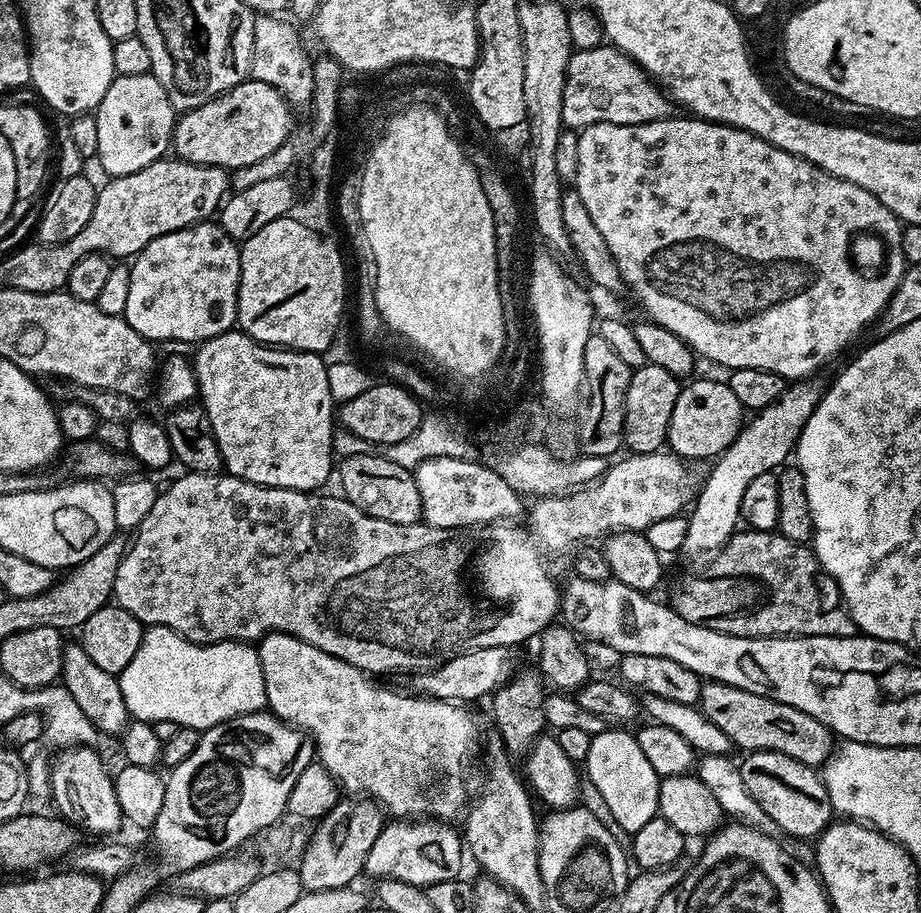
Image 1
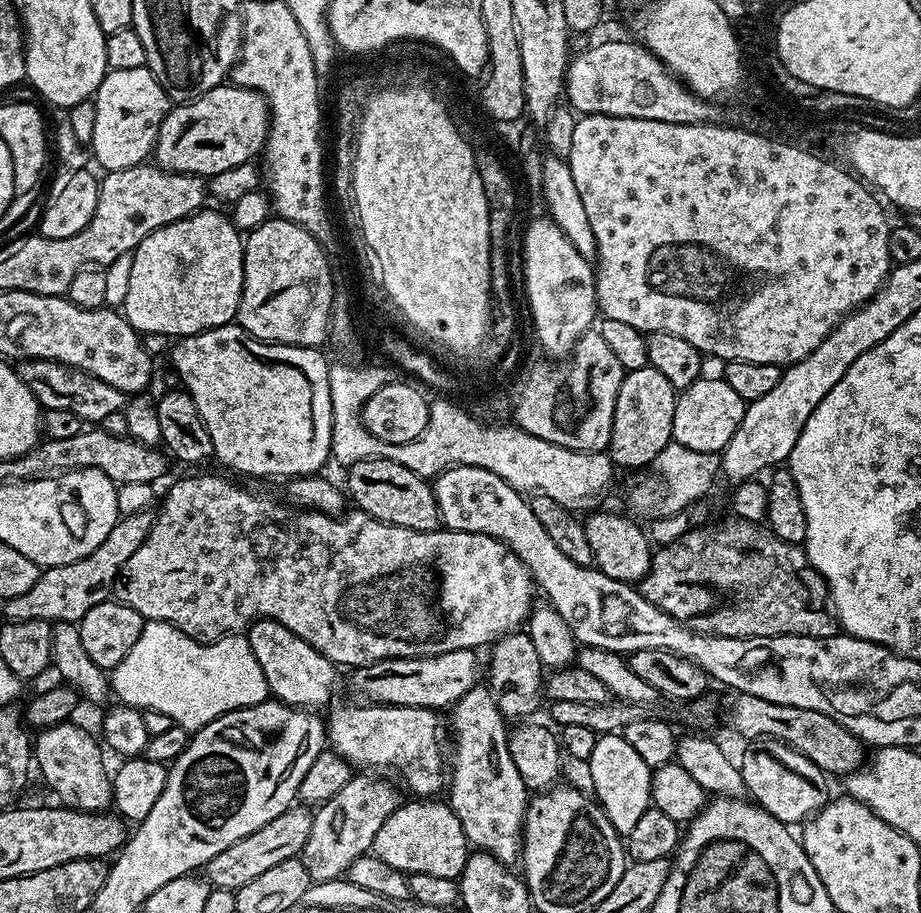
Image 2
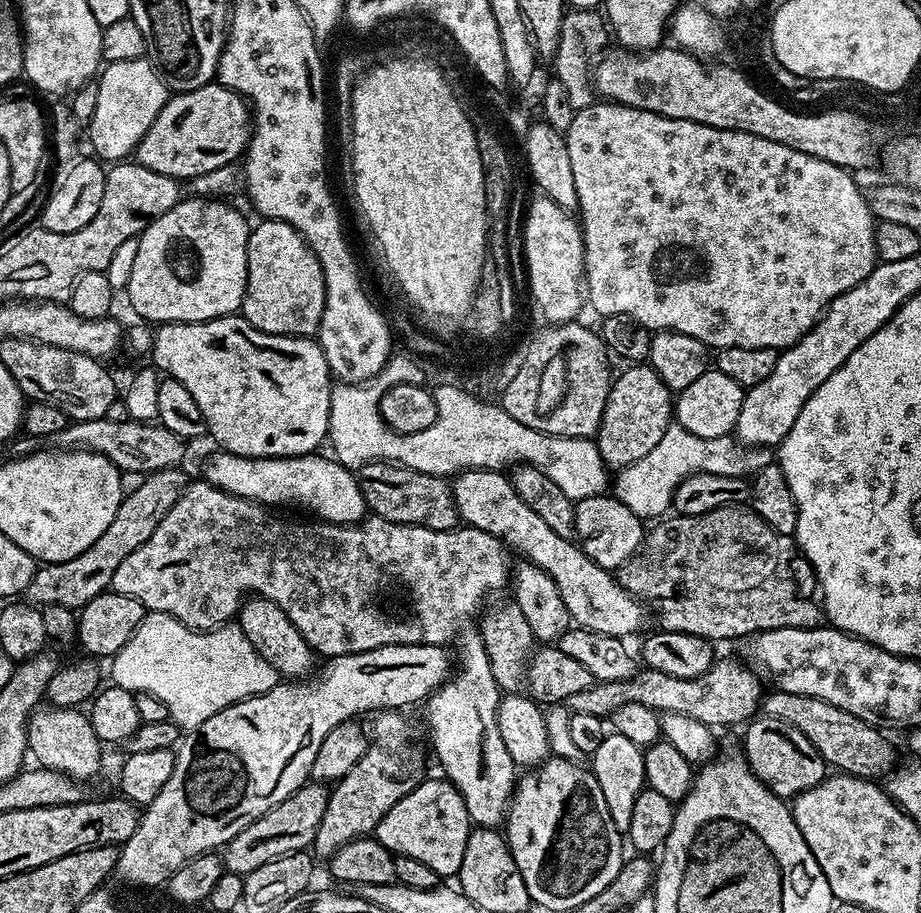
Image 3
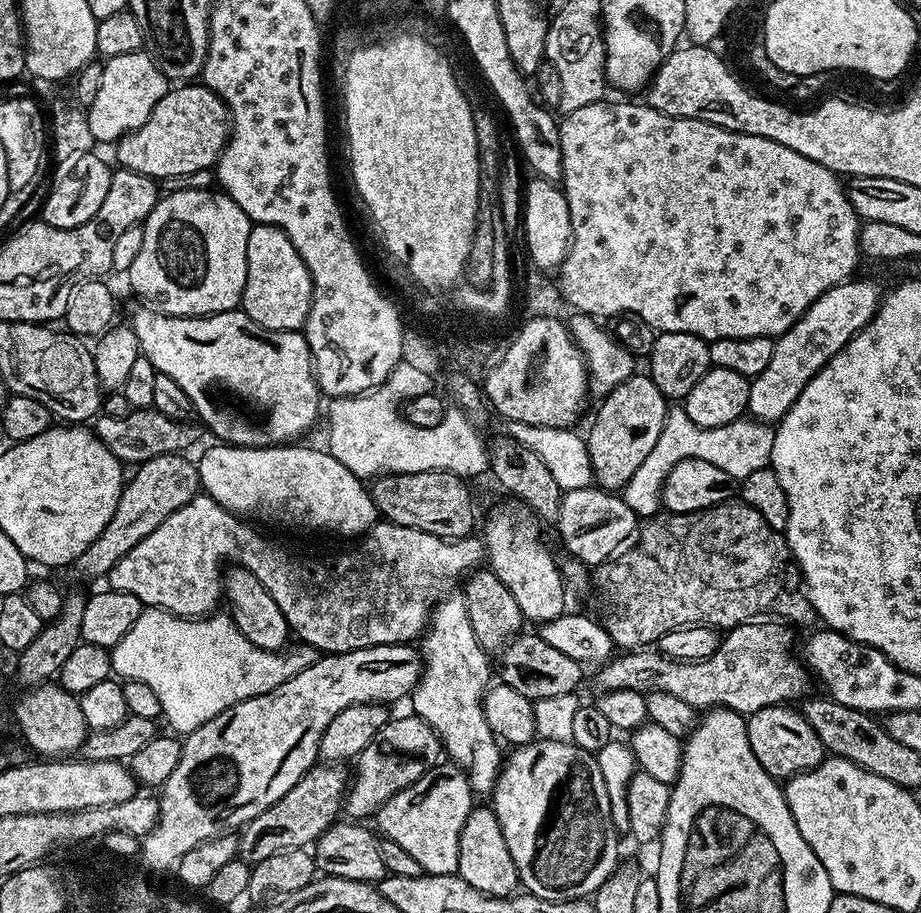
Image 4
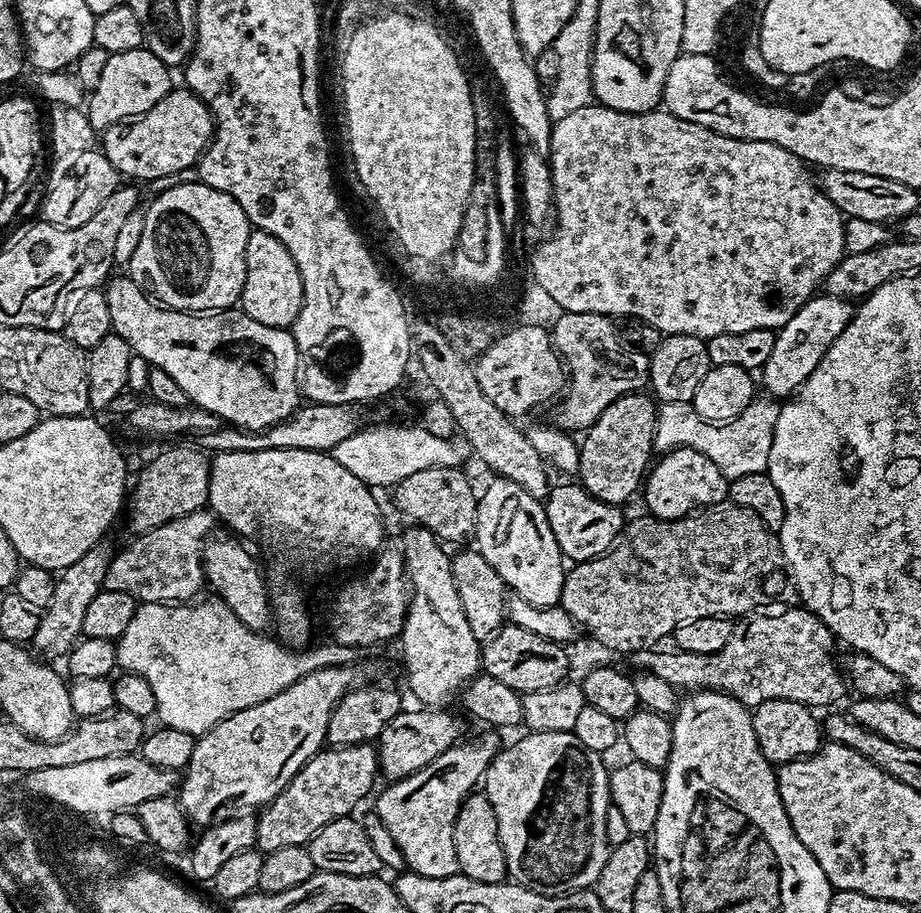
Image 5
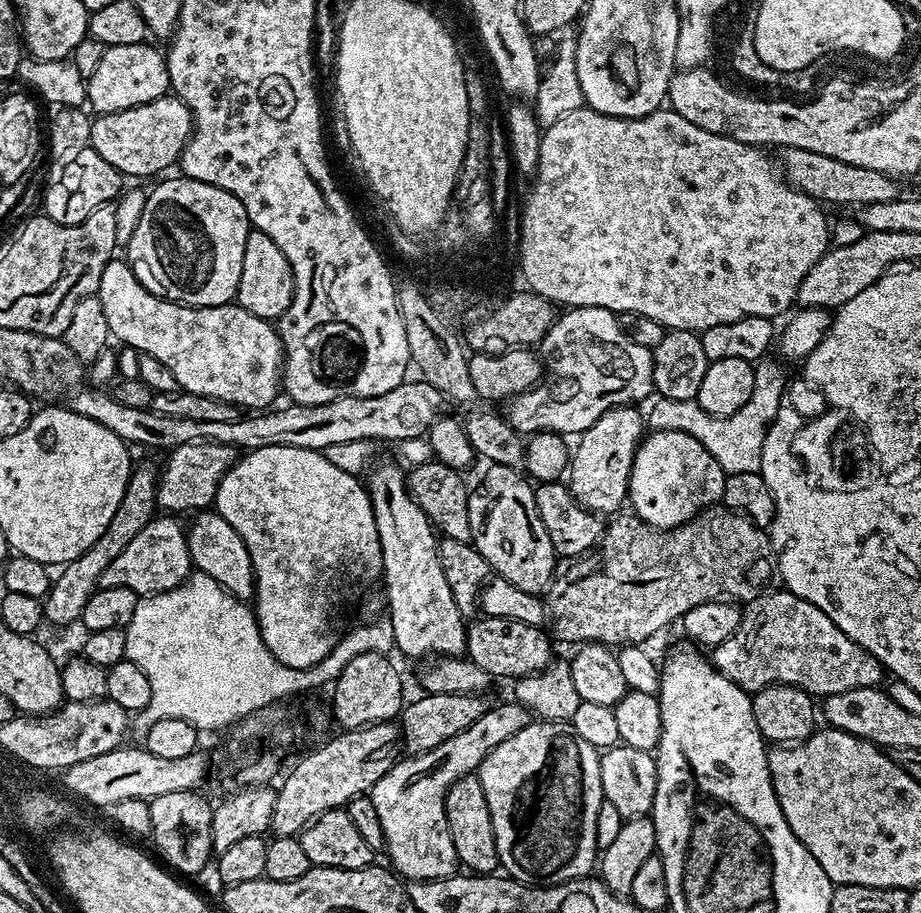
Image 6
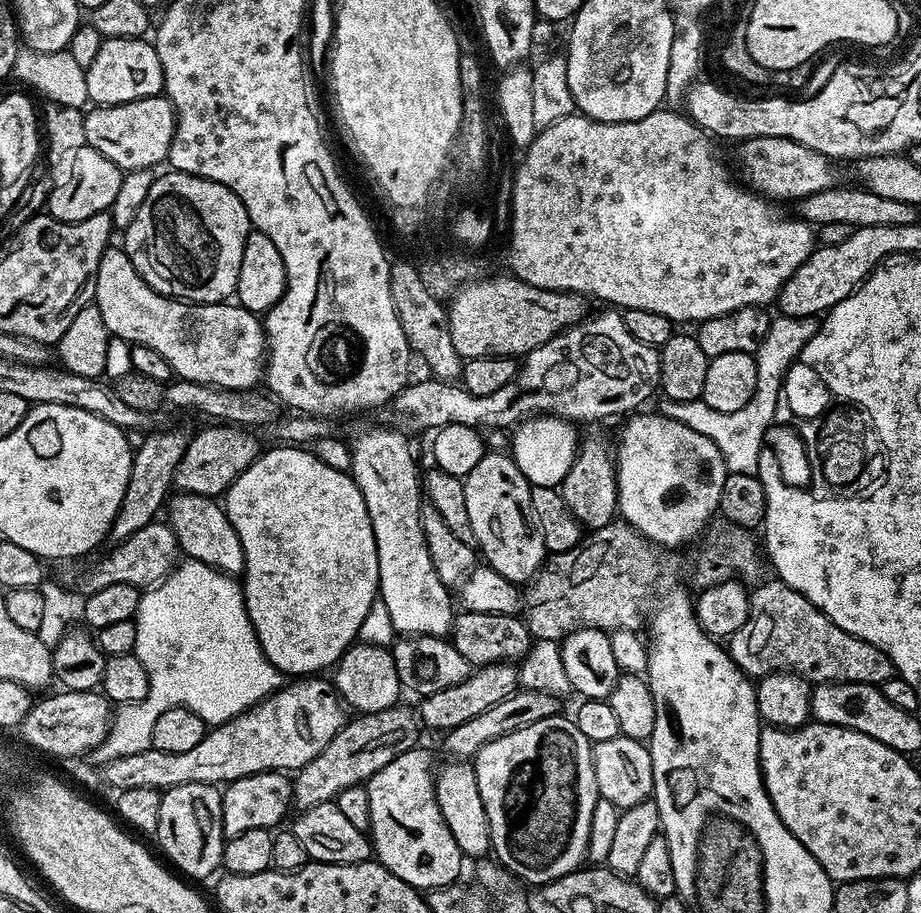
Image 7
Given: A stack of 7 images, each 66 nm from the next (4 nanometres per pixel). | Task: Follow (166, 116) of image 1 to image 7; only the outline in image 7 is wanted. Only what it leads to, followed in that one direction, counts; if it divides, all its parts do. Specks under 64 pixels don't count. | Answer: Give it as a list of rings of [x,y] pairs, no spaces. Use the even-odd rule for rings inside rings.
[[[106,38],[102,42],[102,50],[98,50],[97,57],[86,70],[86,90],[89,101],[96,106],[134,102],[161,95],[164,75],[155,43],[144,38]]]

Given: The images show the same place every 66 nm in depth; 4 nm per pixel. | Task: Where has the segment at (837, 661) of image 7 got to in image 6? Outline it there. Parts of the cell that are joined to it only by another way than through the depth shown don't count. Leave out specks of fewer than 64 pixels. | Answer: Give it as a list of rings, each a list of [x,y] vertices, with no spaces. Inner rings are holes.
[[[787,590],[768,592],[765,596],[753,595],[752,599],[743,605],[740,625],[730,638],[711,649],[712,665],[730,682],[734,682],[749,694],[761,692],[772,684],[789,684],[801,688],[813,698],[823,698],[842,694],[842,690],[855,688],[879,688],[885,683],[886,669],[874,654],[870,654],[854,638],[850,638],[818,606],[798,598]]]

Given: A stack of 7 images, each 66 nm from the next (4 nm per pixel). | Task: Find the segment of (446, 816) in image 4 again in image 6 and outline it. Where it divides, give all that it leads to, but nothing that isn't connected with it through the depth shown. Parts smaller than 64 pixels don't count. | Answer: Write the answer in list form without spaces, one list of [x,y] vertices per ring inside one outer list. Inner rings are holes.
[[[521,703],[489,707],[477,722],[454,738],[446,738],[446,742],[428,752],[409,755],[409,760],[397,759],[391,770],[378,778],[370,795],[374,810],[378,810],[378,822],[382,824],[386,856],[392,859],[391,867],[405,881],[444,880],[457,871],[454,842],[446,822],[446,794],[450,786],[458,778],[473,775],[490,750],[506,742],[506,738],[514,738],[518,730],[533,720],[533,713]]]

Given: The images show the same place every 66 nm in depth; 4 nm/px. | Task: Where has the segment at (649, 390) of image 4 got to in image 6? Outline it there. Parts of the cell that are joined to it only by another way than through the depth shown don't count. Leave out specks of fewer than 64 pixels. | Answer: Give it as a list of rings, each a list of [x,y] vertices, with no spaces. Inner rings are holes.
[[[636,406],[611,408],[594,426],[579,433],[580,440],[570,452],[570,463],[566,469],[566,483],[572,497],[586,510],[601,518],[611,517],[625,507],[628,498],[630,470],[634,466],[636,451],[646,435],[646,420]]]

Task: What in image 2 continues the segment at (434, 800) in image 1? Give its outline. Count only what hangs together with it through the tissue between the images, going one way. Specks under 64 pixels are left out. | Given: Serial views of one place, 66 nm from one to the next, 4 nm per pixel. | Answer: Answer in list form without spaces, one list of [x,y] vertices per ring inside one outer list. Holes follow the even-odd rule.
[[[257,618],[249,623],[246,629],[246,639],[248,645],[254,650],[254,658],[258,658],[258,662],[266,674],[268,687],[275,699],[283,700],[286,704],[305,710],[316,710],[319,709],[319,704],[331,698],[332,687],[336,684],[337,665],[333,664],[331,660],[327,660],[318,650],[314,650],[314,646],[310,646],[305,640],[298,638],[298,634],[286,630],[286,626],[279,624],[277,620]],[[364,706],[368,708],[340,708],[332,716],[332,724],[327,725],[326,732],[330,737],[330,744],[335,751],[339,752],[349,764],[359,766],[359,764],[393,764],[396,768],[404,768],[404,772],[408,775],[408,780],[417,788],[417,793],[432,794],[436,788],[435,772],[440,768],[440,720],[435,711],[430,708],[393,708],[391,706]]]

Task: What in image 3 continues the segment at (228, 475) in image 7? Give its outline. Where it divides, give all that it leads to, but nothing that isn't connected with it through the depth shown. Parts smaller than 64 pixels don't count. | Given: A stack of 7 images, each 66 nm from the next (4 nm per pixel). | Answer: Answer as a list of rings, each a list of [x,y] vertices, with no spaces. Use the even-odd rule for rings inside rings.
[[[161,470],[151,473],[132,493],[125,495],[120,501],[120,508],[114,514],[114,522],[106,526],[102,538],[94,542],[82,554],[64,561],[63,564],[44,564],[37,567],[26,593],[27,599],[33,605],[43,606],[57,604],[71,610],[84,607],[90,598],[109,591],[112,586],[112,576],[118,570],[120,563],[131,552],[138,550],[150,538],[150,534],[160,525],[160,519],[176,502],[177,493],[172,492],[171,471]]]

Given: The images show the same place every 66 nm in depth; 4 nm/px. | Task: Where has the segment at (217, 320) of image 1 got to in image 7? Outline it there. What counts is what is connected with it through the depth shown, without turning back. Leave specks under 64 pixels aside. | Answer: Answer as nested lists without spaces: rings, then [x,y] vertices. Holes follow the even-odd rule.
[[[165,172],[165,176],[157,175],[154,186],[150,186],[150,194],[146,194],[146,202],[142,202],[134,222],[123,229],[122,247],[140,277],[156,292],[194,304],[227,301],[236,290],[238,266],[242,266],[242,246],[246,246],[250,231],[246,206],[218,182],[185,172]]]

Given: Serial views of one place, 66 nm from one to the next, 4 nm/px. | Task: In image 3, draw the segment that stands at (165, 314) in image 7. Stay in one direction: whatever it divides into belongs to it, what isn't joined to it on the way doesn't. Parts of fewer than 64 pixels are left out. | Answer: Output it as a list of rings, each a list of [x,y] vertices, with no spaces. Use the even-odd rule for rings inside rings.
[[[233,314],[231,316],[223,316],[218,320],[207,320],[202,324],[162,324],[155,329],[154,338],[153,338],[153,348],[150,353],[150,360],[153,365],[161,373],[167,374],[171,379],[182,382],[182,386],[186,386],[186,390],[190,390],[190,394],[194,394],[194,402],[198,402],[198,410],[204,416],[204,423],[206,425],[207,431],[212,432],[212,436],[216,440],[220,440],[221,446],[219,446],[225,453],[232,453],[238,456],[246,457],[298,457],[306,456],[317,451],[316,447],[320,443],[324,444],[326,437],[328,435],[328,419],[330,418],[330,398],[332,390],[334,387],[334,377],[331,372],[328,370],[328,363],[324,357],[324,351],[321,350],[319,343],[315,339],[305,338],[303,336],[272,336],[269,332],[259,332],[257,328],[253,328],[247,320],[244,319],[243,315]]]

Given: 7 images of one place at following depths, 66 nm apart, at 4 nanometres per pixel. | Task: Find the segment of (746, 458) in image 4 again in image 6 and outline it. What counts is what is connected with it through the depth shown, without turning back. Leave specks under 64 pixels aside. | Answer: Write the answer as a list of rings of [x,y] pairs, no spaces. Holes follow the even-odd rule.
[[[772,358],[759,361],[755,369],[754,394],[750,394],[750,402],[746,402],[742,410],[729,416],[708,416],[706,420],[708,424],[700,424],[701,417],[698,415],[698,405],[695,400],[675,400],[660,396],[651,401],[652,409],[646,412],[647,427],[653,432],[674,430],[698,438],[698,442],[702,442],[702,446],[706,446],[706,450],[714,454],[718,466],[722,466],[726,474],[759,472],[760,459],[765,452],[764,439],[768,427],[774,422],[781,404],[785,403],[786,396],[784,396],[784,372],[772,361]]]

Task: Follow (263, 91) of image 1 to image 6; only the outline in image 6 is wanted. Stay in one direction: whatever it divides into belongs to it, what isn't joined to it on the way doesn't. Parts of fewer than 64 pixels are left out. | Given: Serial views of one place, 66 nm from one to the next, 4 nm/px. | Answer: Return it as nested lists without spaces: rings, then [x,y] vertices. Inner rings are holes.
[[[165,94],[159,96],[158,98],[154,98],[154,102],[150,102],[149,104],[143,104],[142,106],[134,106],[133,108],[127,108],[126,110],[118,110],[117,112],[99,113],[99,115],[97,115],[92,122],[92,129],[90,130],[90,147],[93,148],[93,150],[98,154],[102,154],[102,158],[106,158],[106,162],[110,162],[110,166],[114,166],[115,168],[117,168],[121,174],[121,177],[128,178],[128,176],[156,176],[156,175],[157,175],[156,177],[159,177],[161,174],[164,174],[164,173],[159,174],[159,172],[166,171],[167,168],[171,166],[171,164],[173,167],[173,165],[175,165],[177,161],[179,161],[180,155],[182,154],[182,150],[187,146],[188,139],[190,139],[191,136],[192,136],[192,112],[188,109],[188,107],[185,104],[181,102],[179,98],[177,98],[177,96],[175,96],[174,94]]]

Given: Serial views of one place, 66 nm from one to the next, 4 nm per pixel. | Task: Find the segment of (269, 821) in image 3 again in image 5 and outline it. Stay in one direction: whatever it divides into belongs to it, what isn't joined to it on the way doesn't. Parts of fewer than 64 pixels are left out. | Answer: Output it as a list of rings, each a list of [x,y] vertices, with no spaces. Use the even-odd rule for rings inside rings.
[[[371,743],[325,747],[311,756],[294,774],[290,783],[265,804],[255,817],[256,843],[259,851],[267,854],[282,850],[282,846],[307,845],[322,826],[343,816],[352,816],[360,799],[372,788],[378,777],[378,752]]]

